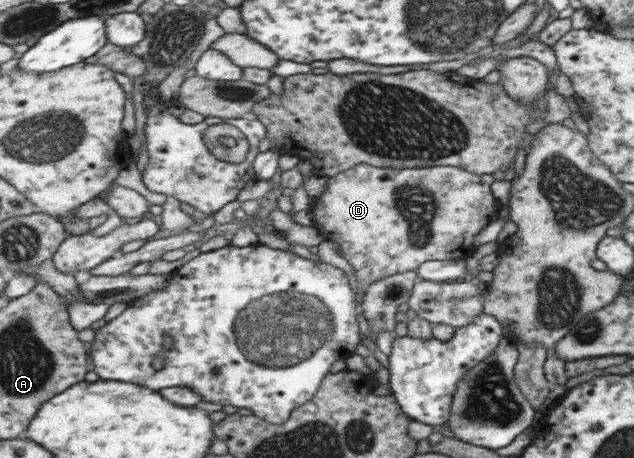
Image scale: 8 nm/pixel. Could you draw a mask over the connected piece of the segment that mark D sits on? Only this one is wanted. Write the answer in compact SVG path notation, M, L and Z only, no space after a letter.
M365 163L326 177L325 188L312 203L312 225L327 239L338 245L341 256L353 268L360 293L367 284L385 276L417 270L429 260L459 260L475 255L475 234L493 223L501 204L493 197L491 175L475 174L455 166L427 169L377 169Z

